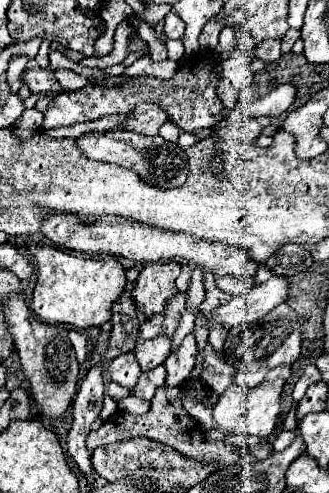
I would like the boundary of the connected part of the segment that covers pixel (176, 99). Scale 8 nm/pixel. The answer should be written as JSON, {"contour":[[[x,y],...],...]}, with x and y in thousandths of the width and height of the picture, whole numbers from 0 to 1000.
{"contour":[[[608,101],[584,118],[547,130],[541,146],[517,162],[480,162],[462,154],[426,154],[426,158],[389,158],[365,174],[255,174],[225,187],[188,187],[158,199],[152,215],[134,227],[134,260],[170,260],[170,256],[219,256],[231,247],[267,247],[298,243],[310,235],[347,235],[347,231],[395,231],[407,223],[407,211],[419,203],[456,203],[474,211],[492,211],[505,227],[517,231],[517,243],[541,252],[553,268],[596,268],[614,260],[650,260],[681,239],[681,211],[663,199],[663,174],[675,154],[650,146],[663,134],[663,122],[650,118],[644,101]]]}

